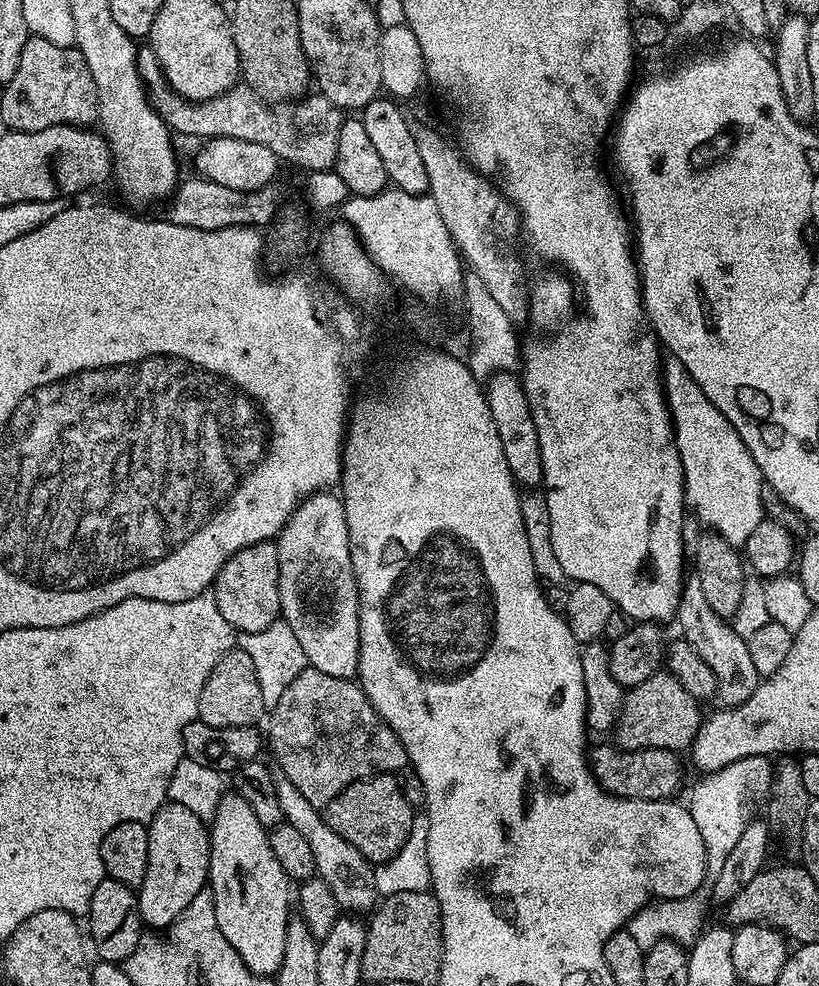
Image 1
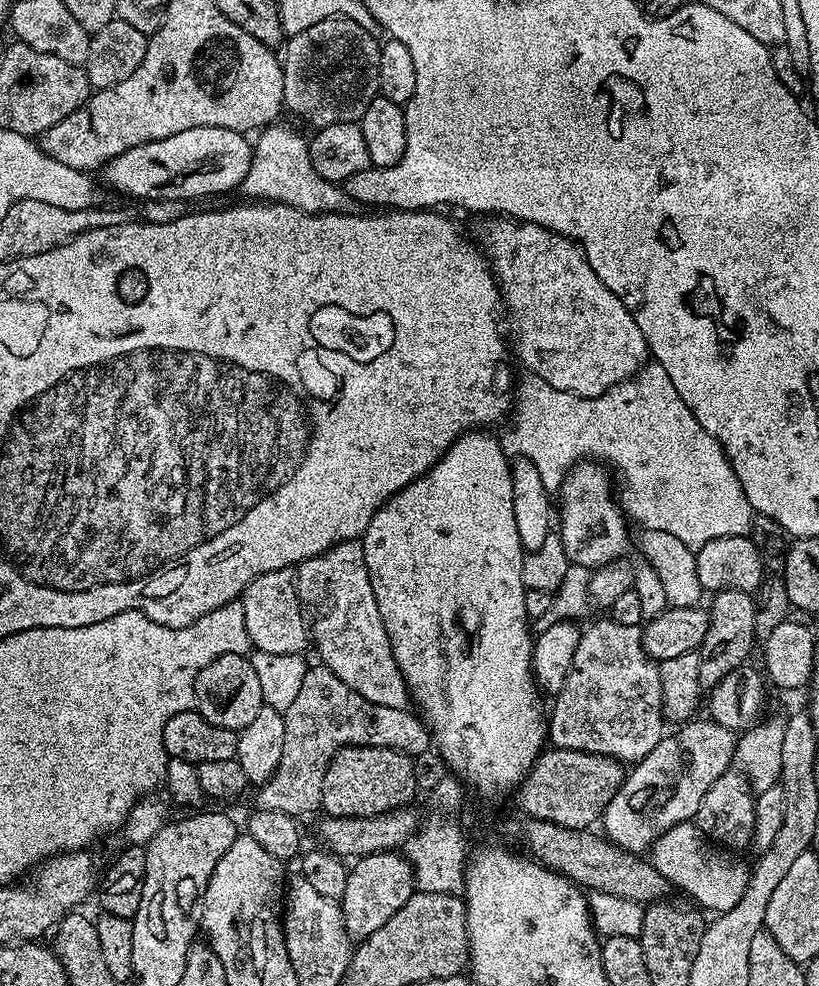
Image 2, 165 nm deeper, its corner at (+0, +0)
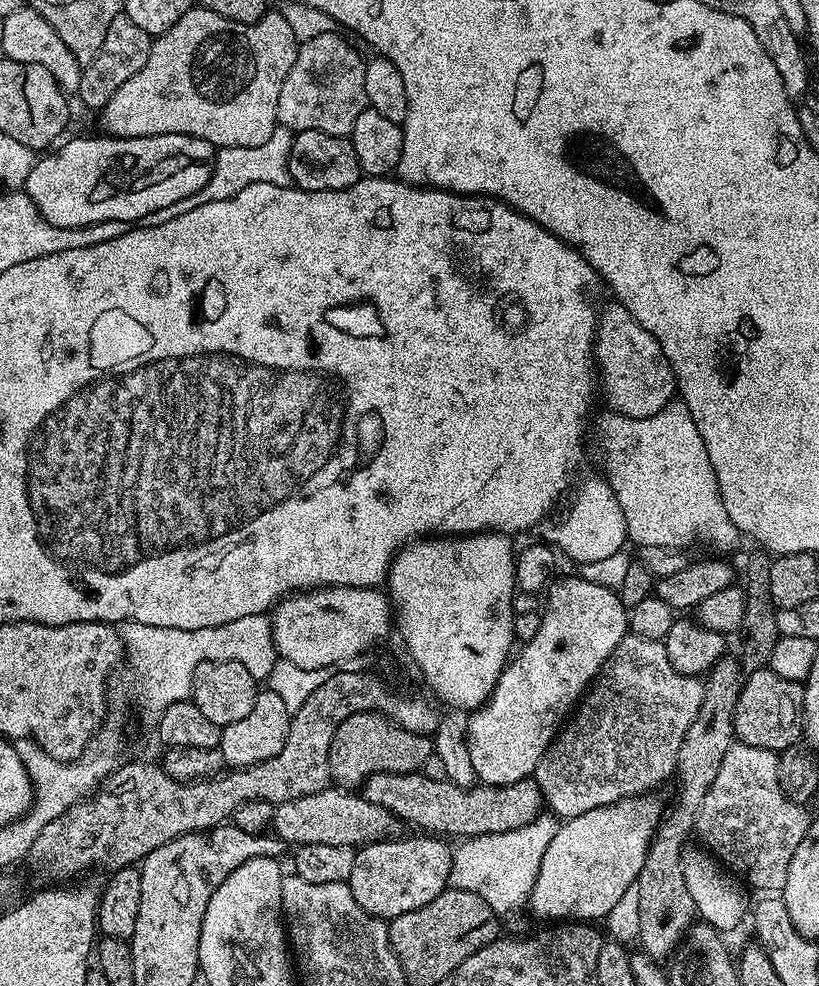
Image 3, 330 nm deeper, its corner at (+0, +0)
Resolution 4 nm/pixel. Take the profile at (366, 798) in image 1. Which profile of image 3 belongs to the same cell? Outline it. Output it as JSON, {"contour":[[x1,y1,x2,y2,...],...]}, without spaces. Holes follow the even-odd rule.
{"contour":[[359,712,338,730,334,730,334,742,330,742,328,775,333,785,345,790,356,790,364,779,376,772,419,772,426,758,433,756,433,737,402,730,392,720,378,712]]}

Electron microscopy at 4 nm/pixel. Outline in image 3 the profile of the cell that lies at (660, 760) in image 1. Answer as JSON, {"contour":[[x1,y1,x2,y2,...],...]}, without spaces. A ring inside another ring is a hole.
{"contour":[[376,772,364,779,362,795,376,806,382,806,399,821,418,824,419,829,445,837,467,838,498,834,529,824,541,815,545,807,544,795,535,779,519,780,506,786,480,784,463,788,451,780,426,778,419,772]]}

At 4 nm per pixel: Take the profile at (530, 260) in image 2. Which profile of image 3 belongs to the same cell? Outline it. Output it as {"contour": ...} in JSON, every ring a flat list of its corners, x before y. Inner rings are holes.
{"contour":[[609,302,598,316,594,359,604,396,617,415,648,418,664,409,675,397,676,379,662,346,626,310,626,306]]}

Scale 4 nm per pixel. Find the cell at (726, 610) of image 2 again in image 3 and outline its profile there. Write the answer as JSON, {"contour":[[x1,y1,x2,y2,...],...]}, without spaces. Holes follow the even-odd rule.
{"contour":[[725,654,707,673,702,710,698,710,698,718,694,718,690,730,686,730,686,738,682,738,682,746,678,750,674,780,680,783,680,789,676,792,676,805,665,816,663,813,657,823,646,862,642,862,642,870,634,885,639,947,657,962,667,961,671,957,697,919,694,898,690,898,690,890,686,890,686,877,682,874,682,854,689,843,688,835,691,837,695,833,696,815,698,810,702,810,706,790,710,790,714,777,722,767,726,750,730,750,736,740,734,718,741,683,740,661,732,654]]}

